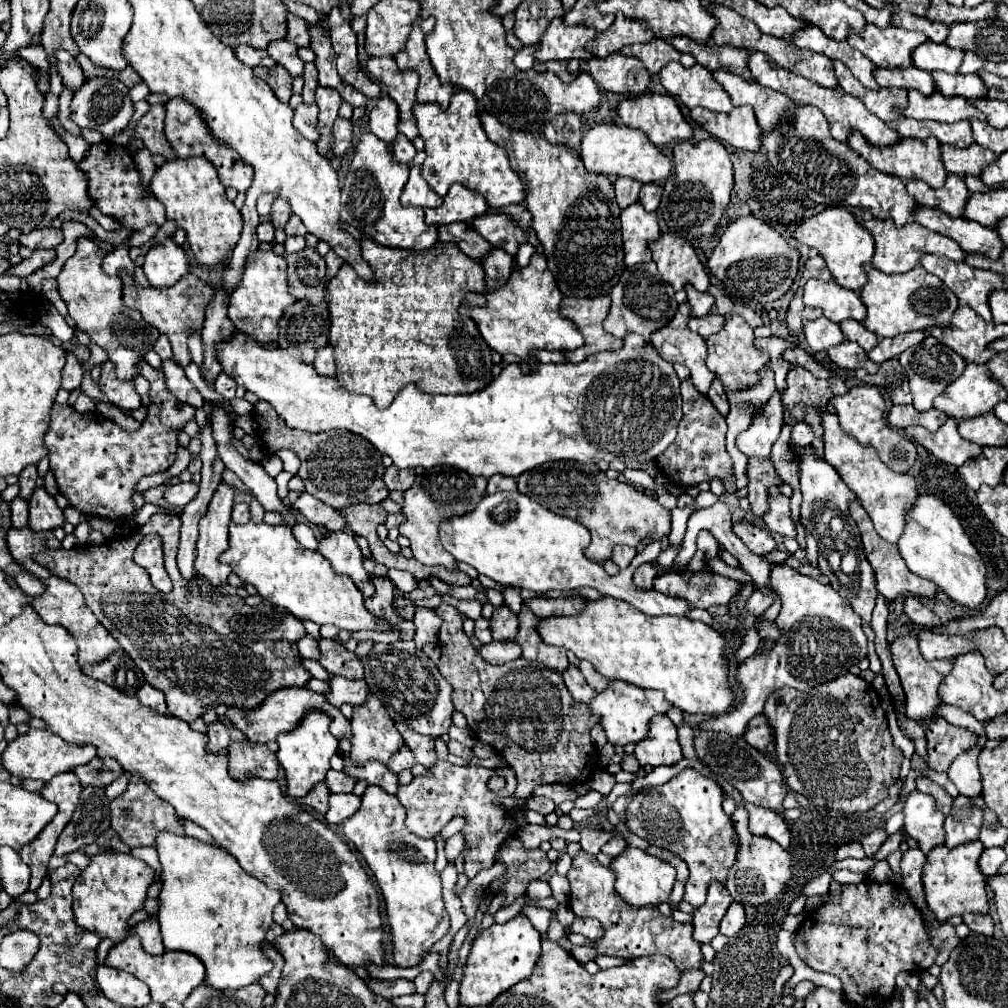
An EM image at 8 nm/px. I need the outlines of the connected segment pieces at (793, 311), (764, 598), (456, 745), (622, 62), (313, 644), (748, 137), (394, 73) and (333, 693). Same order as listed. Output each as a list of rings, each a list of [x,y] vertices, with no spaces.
[[[797,289],[795,297],[791,299],[789,303],[789,309],[787,309],[787,327],[793,329],[793,331],[801,331],[801,321],[803,319],[817,319],[821,317],[821,311],[815,311],[815,309],[809,309],[803,305],[803,289]]]
[[[755,589],[755,591],[751,593],[751,597],[745,601],[745,611],[747,611],[747,613],[753,613],[755,617],[759,617],[759,615],[765,613],[765,609],[767,609],[771,603],[773,603],[773,599],[771,599],[769,595],[763,595],[759,589]]]
[[[450,740],[447,743],[447,747],[450,753],[465,759],[470,759],[473,755],[472,749],[465,747],[463,744],[455,740]]]
[[[613,53],[605,59],[571,59],[567,63],[567,71],[573,75],[589,73],[603,91],[623,93],[623,95],[641,95],[649,85],[649,71],[635,57],[625,57],[621,53]]]
[[[307,633],[303,635],[303,639],[297,641],[297,647],[299,647],[299,655],[305,657],[305,659],[319,659],[319,647],[317,647],[317,639]]]
[[[695,107],[691,109],[691,117],[717,141],[745,151],[759,151],[761,129],[751,107],[733,107],[729,113],[717,113],[707,111],[705,107]]]
[[[371,57],[367,61],[367,71],[387,87],[387,95],[397,103],[399,107],[399,131],[407,135],[407,139],[415,139],[419,135],[415,117],[411,113],[411,107],[415,103],[415,91],[419,85],[419,75],[415,71],[401,73],[397,69],[397,63],[393,57]]]
[[[333,675],[329,679],[329,691],[323,693],[325,699],[333,705],[333,707],[341,707],[343,703],[353,703],[353,705],[361,705],[367,700],[369,687],[364,679],[343,679],[339,675]]]

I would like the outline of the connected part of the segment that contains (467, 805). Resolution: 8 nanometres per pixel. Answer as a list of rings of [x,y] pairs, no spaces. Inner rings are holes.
[[[437,761],[431,771],[425,771],[419,777],[413,777],[411,783],[399,785],[397,797],[401,805],[407,809],[407,819],[405,825],[413,835],[419,835],[423,839],[433,839],[453,817],[463,817],[465,827],[461,835],[465,837],[465,849],[463,849],[463,859],[465,859],[465,875],[473,879],[481,869],[489,869],[497,861],[497,851],[499,847],[515,837],[519,833],[519,825],[515,823],[513,815],[505,811],[499,803],[503,799],[499,793],[493,793],[487,789],[487,781],[493,775],[501,775],[507,779],[505,789],[515,789],[517,779],[515,771],[511,767],[503,769],[485,769],[479,765],[467,765],[467,767],[457,767],[451,765],[449,761]]]

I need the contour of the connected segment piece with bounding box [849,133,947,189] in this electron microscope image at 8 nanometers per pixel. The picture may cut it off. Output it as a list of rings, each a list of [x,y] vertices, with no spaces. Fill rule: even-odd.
[[[853,133],[849,139],[849,147],[855,149],[869,165],[873,165],[877,171],[887,173],[887,175],[895,175],[903,181],[907,179],[921,179],[927,185],[939,189],[943,187],[943,183],[947,181],[947,169],[943,167],[943,159],[941,159],[941,143],[935,137],[927,137],[927,139],[901,139],[895,147],[871,147],[859,133]]]

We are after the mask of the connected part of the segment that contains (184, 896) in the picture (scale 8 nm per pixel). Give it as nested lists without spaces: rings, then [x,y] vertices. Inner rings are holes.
[[[159,833],[155,849],[161,861],[161,873],[157,879],[161,883],[157,897],[157,921],[161,925],[165,949],[199,955],[207,969],[207,983],[215,989],[239,989],[255,983],[261,975],[271,971],[271,961],[261,953],[261,943],[265,941],[265,927],[273,923],[273,907],[281,901],[279,891],[269,889],[263,881],[245,873],[237,859],[233,859],[219,845],[211,845],[187,835]]]

